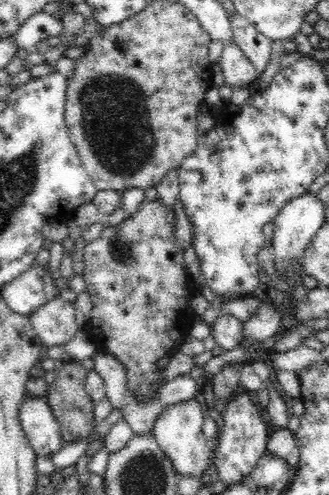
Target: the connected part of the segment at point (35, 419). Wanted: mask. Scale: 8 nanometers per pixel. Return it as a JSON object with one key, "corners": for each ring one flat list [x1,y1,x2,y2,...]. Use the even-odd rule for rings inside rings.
{"corners":[[26,395,19,408,19,421,22,430,32,446,32,449,39,457,51,458,53,453,59,452,64,446,59,424,51,411,47,397,35,397,34,395]]}

